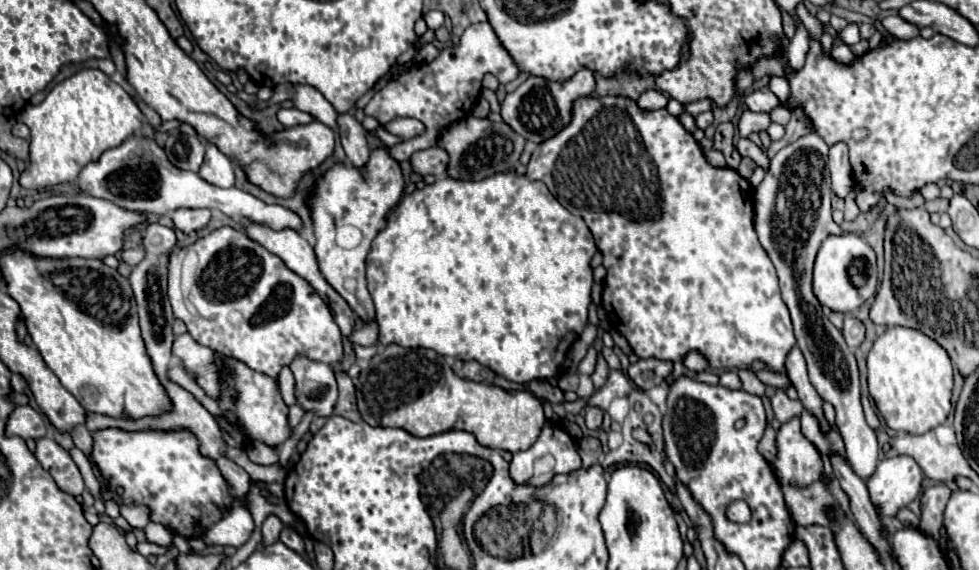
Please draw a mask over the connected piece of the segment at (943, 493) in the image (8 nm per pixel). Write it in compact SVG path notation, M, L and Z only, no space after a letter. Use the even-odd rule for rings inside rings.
M943 483L925 489L921 495L921 523L919 529L933 539L939 539L939 527L943 525L943 511L951 497L951 489Z

